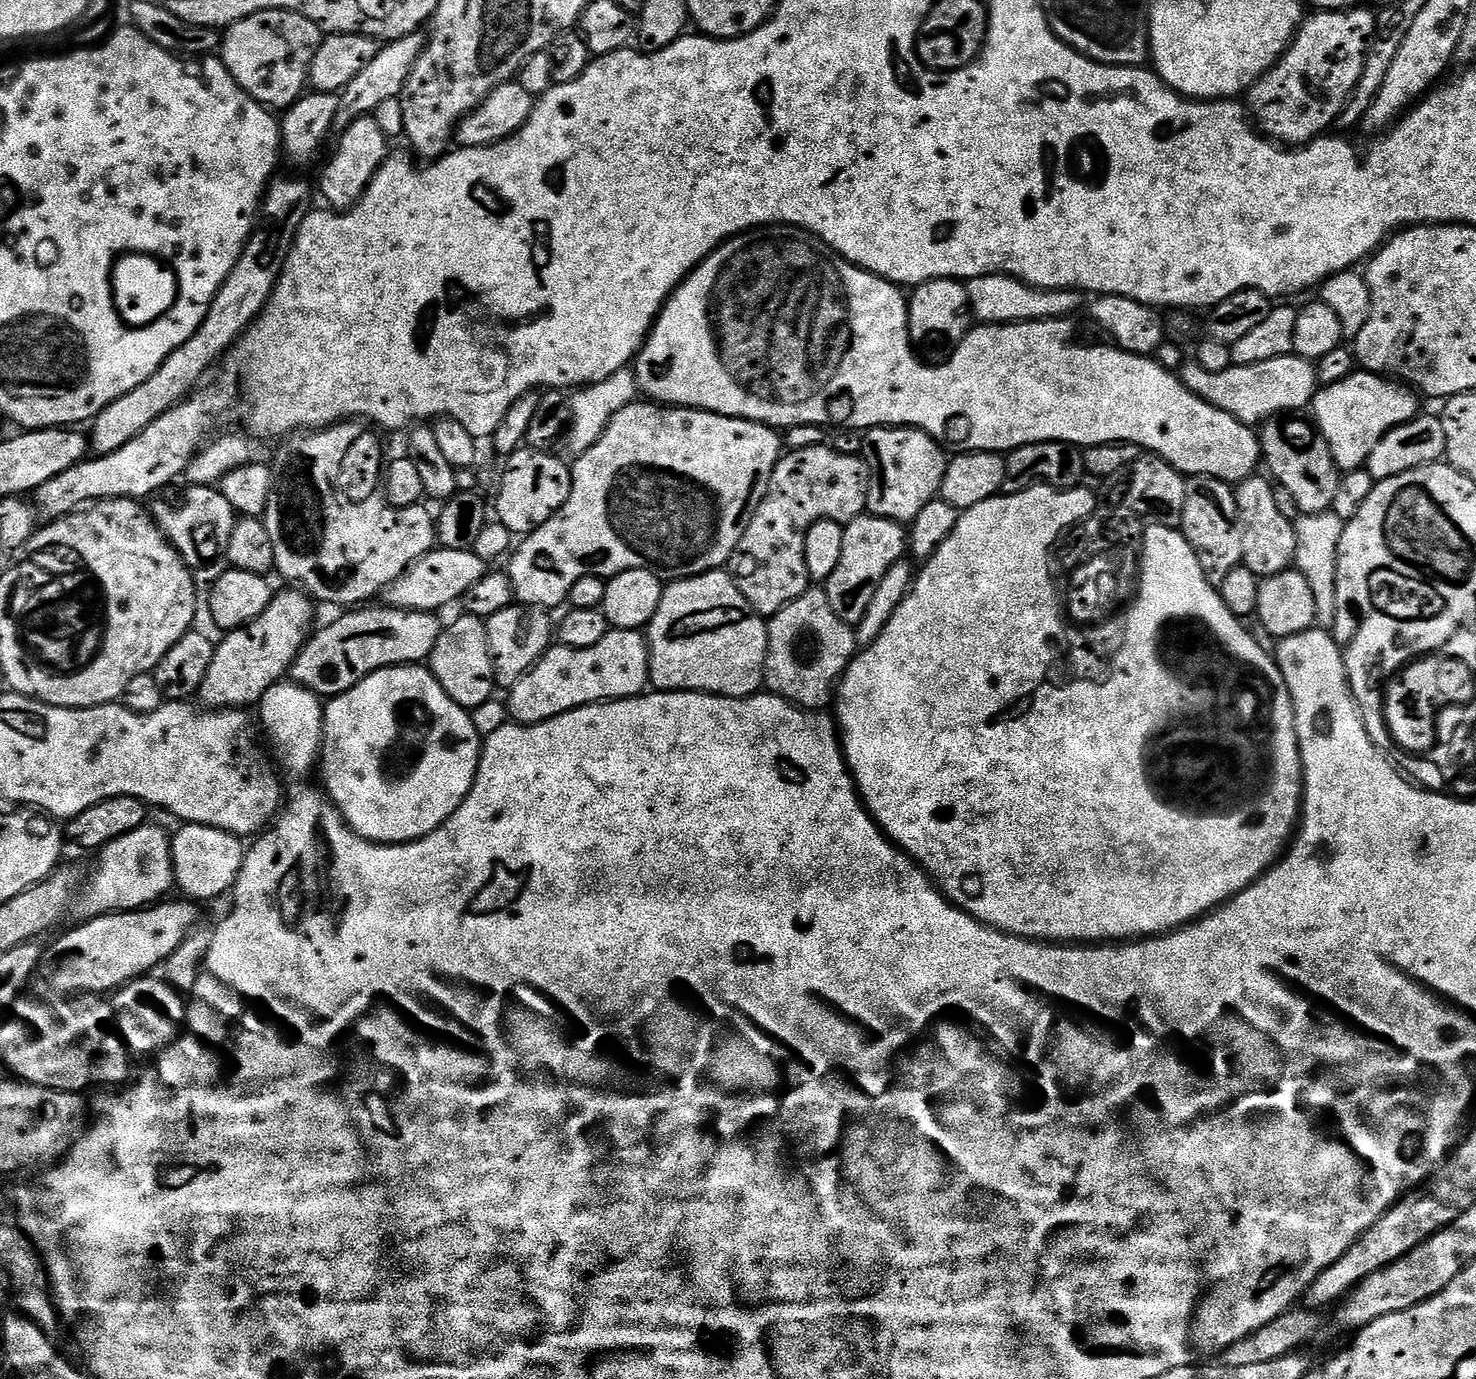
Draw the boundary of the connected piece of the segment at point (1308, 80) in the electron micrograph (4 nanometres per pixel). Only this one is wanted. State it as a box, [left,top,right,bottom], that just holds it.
[1246,6,1376,146]

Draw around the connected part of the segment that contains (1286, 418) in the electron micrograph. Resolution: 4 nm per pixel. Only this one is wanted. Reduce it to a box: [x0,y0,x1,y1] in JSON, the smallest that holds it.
[1259,414,1342,514]

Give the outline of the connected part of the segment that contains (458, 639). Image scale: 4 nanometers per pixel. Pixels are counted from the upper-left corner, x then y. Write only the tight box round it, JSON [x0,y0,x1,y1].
[430,614,494,710]

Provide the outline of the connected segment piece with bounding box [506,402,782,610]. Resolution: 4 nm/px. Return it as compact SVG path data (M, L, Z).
M637 402L618 410L608 424L608 429L590 446L590 450L575 457L572 469L572 485L570 498L560 507L555 516L551 516L538 530L528 533L515 545L511 553L506 571L512 583L513 597L521 604L534 608L553 610L567 601L574 582L583 576L602 576L611 578L631 568L650 568L672 580L682 580L690 576L700 576L703 572L714 572L723 569L736 553L738 542L750 522L750 518L758 510L761 500L768 493L770 478L776 469L776 463L782 455L782 436L777 429L767 424L759 424L753 420L743 420L737 416L723 416L713 412L704 412L700 408L678 408L665 406L655 402Z

